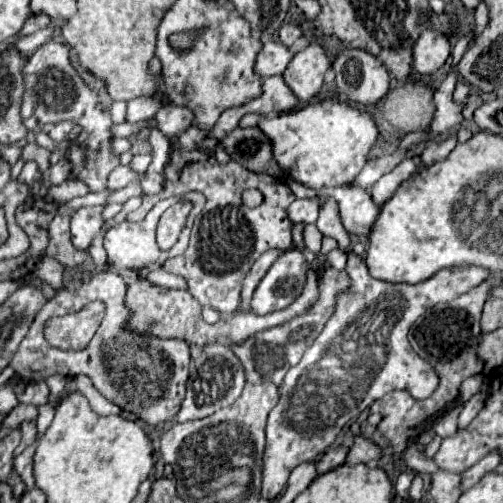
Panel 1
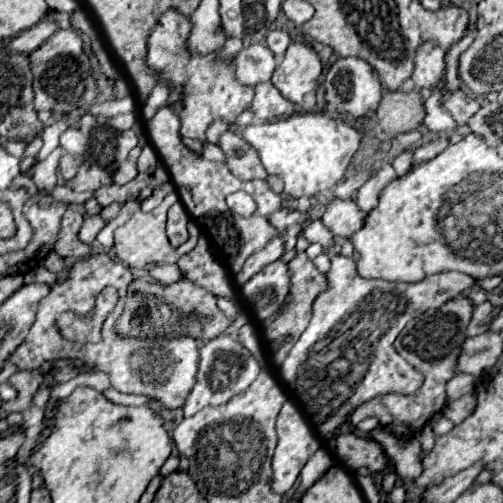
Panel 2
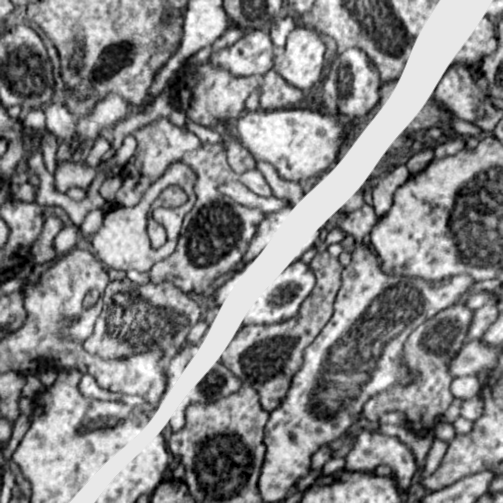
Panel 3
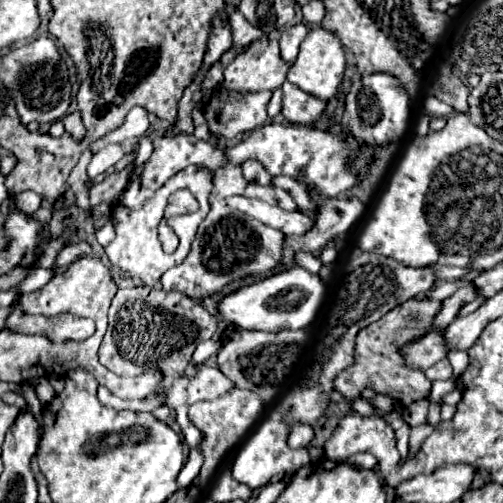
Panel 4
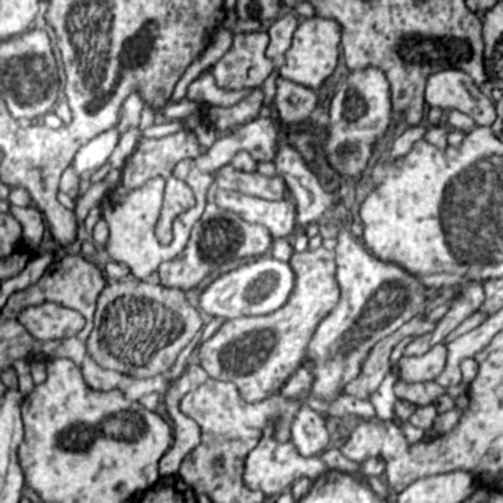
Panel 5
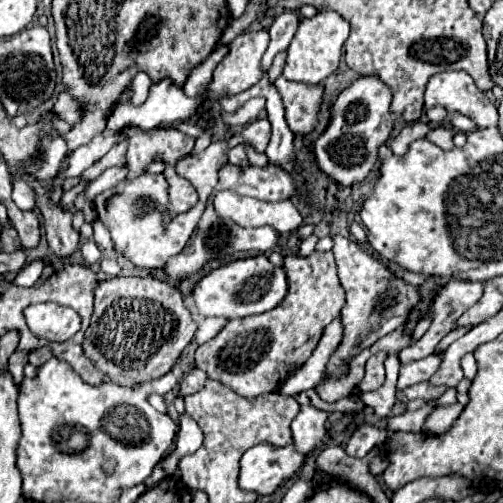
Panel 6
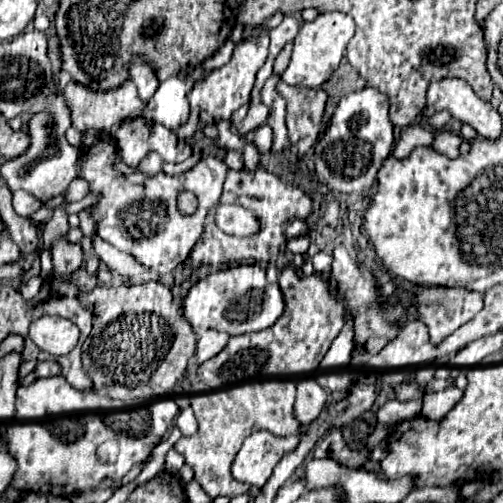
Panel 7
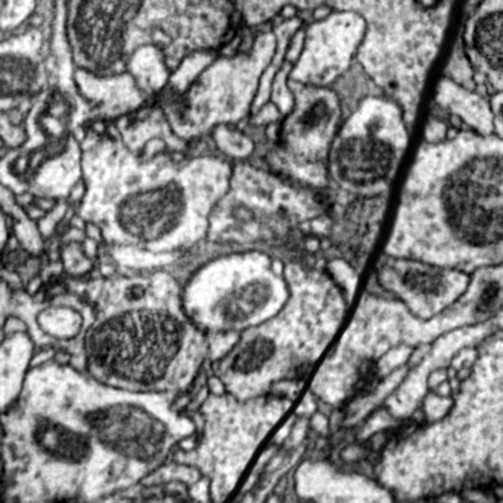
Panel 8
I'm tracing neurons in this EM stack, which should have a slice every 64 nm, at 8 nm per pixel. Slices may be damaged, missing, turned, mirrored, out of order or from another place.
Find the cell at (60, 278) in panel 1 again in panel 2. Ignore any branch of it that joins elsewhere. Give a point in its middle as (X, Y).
(55, 264)

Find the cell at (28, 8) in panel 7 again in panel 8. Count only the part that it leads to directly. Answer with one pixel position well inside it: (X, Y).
(21, 2)

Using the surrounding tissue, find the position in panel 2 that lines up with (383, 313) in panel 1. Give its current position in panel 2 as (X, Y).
(373, 319)

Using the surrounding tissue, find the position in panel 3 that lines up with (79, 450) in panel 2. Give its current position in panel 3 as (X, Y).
(60, 451)

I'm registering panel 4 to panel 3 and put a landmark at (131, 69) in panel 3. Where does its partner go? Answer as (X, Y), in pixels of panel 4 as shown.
(153, 85)

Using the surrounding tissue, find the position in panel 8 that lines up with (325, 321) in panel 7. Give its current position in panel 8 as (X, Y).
(332, 306)

